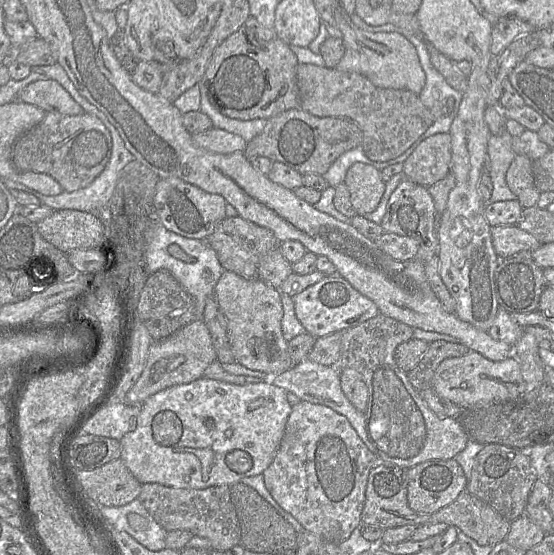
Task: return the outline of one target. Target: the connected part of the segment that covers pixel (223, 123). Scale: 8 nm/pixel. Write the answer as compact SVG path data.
M202 79L197 83L197 85L201 91L199 111L211 119L213 127L237 134L246 142L252 140L264 129L267 124L266 119L242 121L224 116L211 104L207 95L207 88L204 86Z

